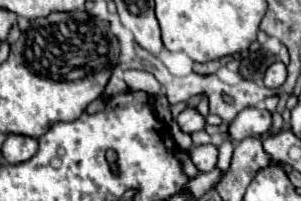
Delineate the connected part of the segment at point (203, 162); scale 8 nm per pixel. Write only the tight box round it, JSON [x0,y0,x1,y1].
[190,145,218,173]

